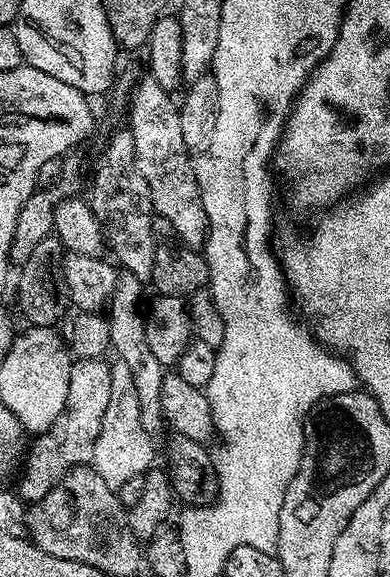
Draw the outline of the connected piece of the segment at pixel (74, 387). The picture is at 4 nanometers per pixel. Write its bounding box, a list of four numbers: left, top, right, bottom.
[17,358,113,504]

